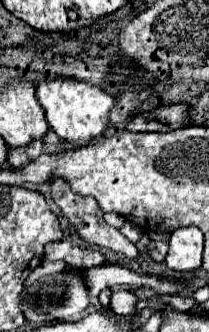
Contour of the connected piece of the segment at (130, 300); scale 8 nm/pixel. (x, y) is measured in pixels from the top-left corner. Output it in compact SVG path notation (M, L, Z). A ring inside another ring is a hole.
M115 290L111 296L109 308L117 316L129 316L135 312L135 304L137 304L137 298L129 290Z

